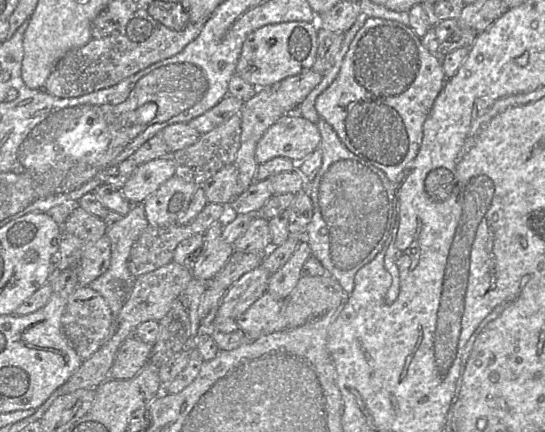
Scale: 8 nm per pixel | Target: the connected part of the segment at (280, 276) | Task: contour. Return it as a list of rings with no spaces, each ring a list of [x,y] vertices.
[[[305,239],[300,243],[290,259],[270,276],[267,292],[277,300],[285,300],[301,278],[301,270],[311,256],[311,249]]]

